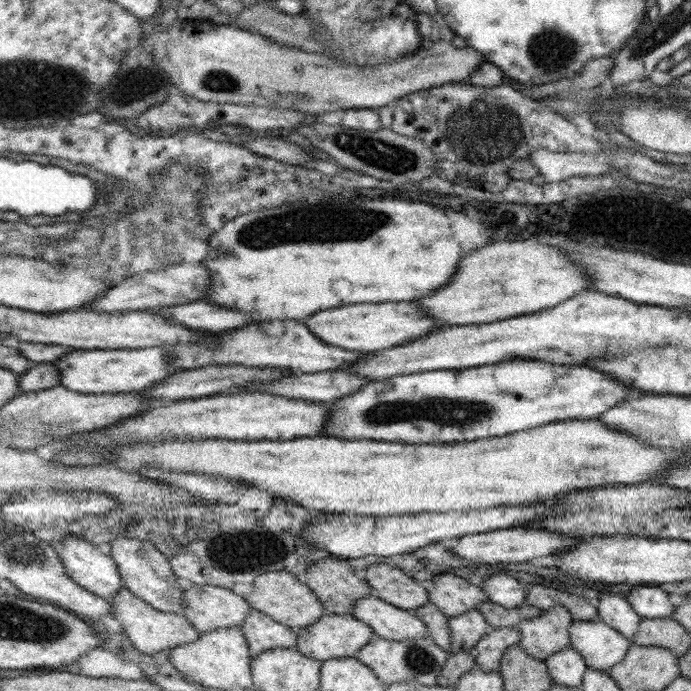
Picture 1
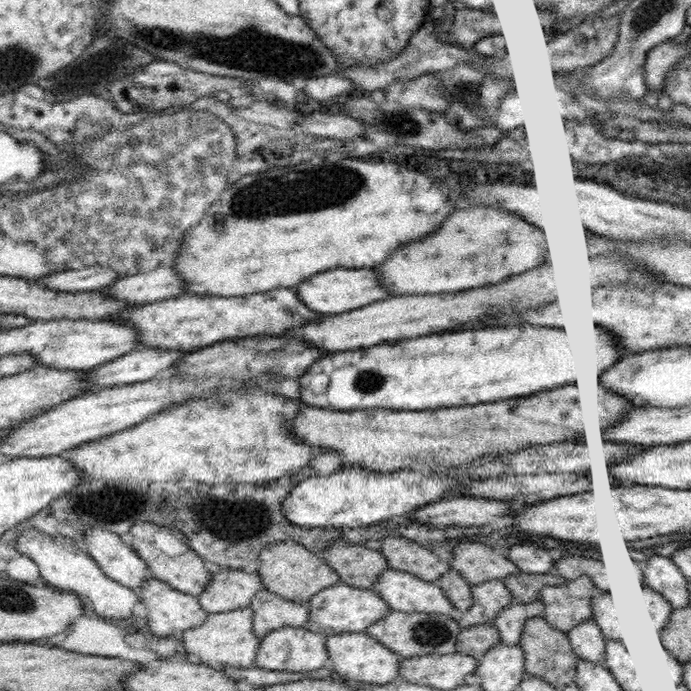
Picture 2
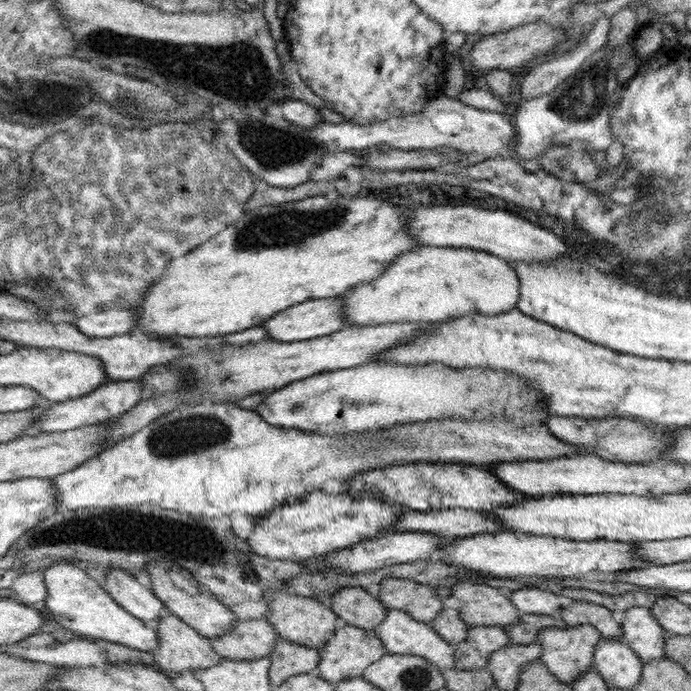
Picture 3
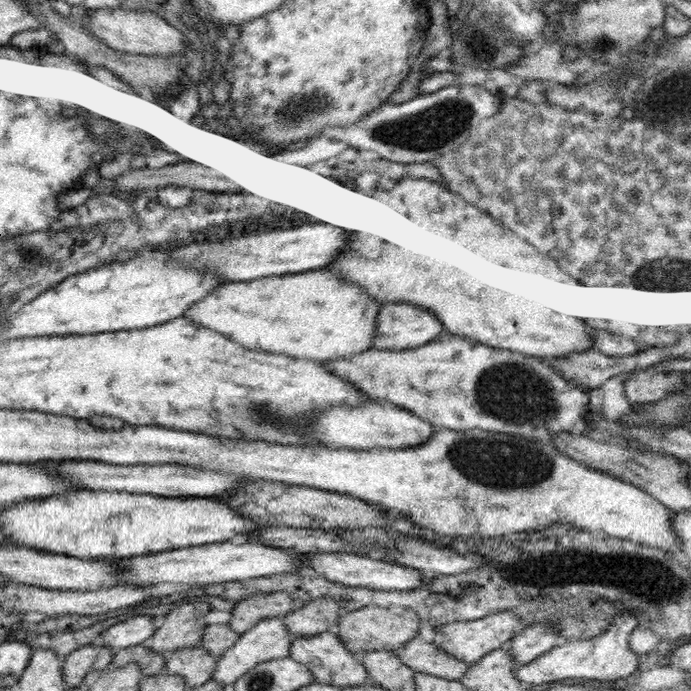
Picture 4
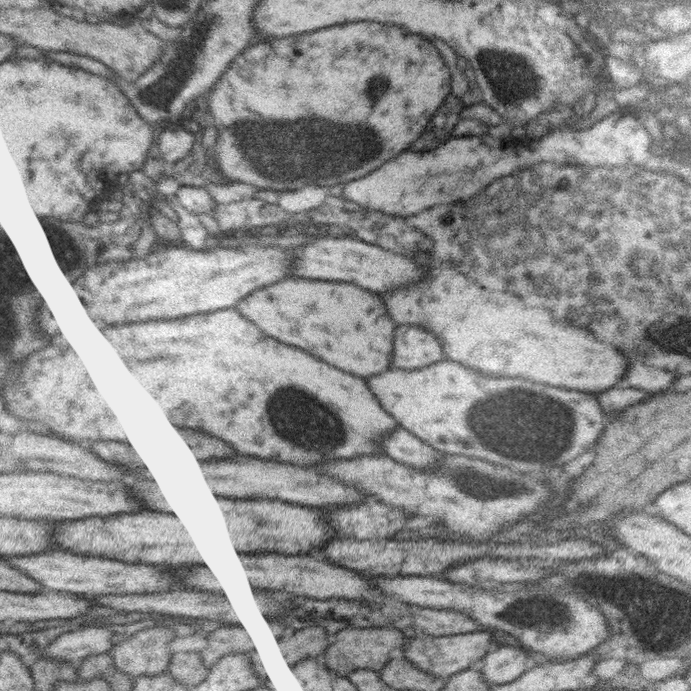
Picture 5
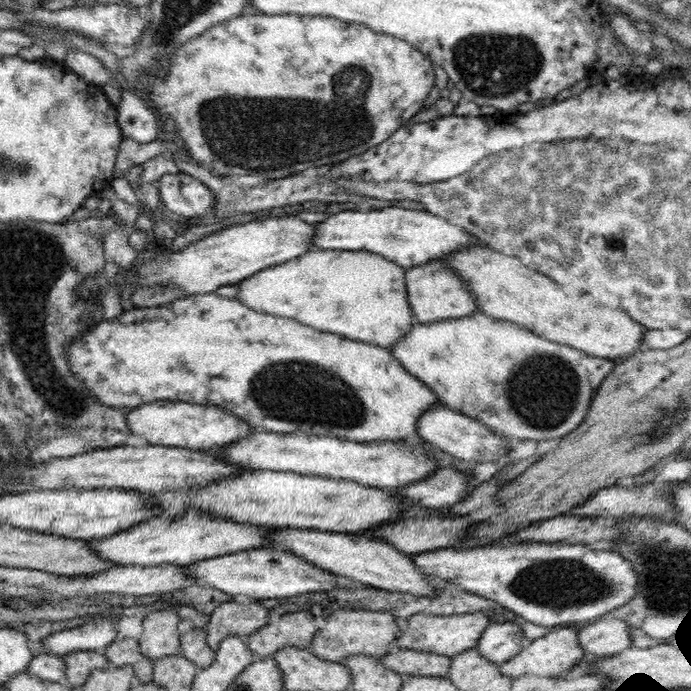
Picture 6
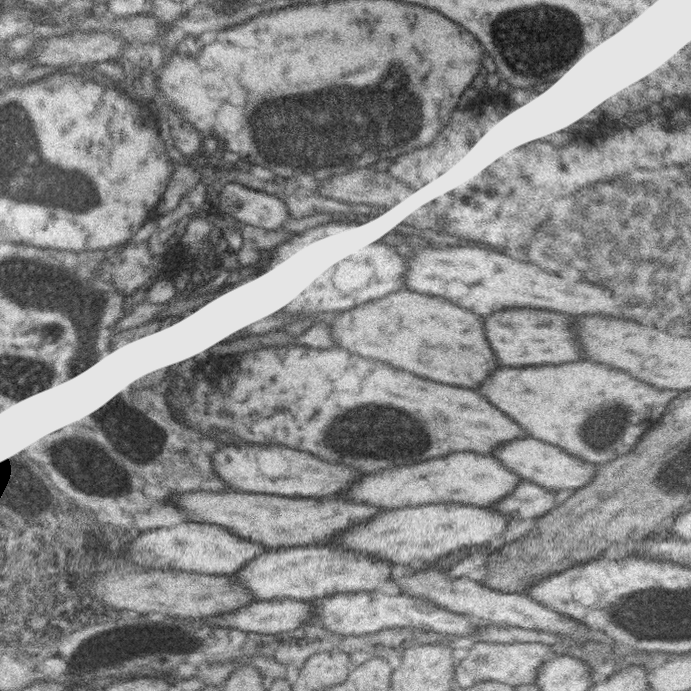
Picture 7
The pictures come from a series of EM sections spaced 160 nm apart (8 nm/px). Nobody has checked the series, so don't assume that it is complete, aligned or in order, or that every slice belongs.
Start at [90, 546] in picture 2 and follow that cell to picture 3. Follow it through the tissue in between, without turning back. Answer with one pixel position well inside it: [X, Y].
[122, 587]

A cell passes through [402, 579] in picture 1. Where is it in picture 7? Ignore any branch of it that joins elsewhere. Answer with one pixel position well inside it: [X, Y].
[324, 670]

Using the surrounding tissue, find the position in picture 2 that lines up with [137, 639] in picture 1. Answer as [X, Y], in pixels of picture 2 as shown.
[140, 612]

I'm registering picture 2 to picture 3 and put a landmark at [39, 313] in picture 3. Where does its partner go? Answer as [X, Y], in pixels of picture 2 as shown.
[39, 286]

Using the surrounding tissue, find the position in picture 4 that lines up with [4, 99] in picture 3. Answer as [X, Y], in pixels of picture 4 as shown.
[689, 101]

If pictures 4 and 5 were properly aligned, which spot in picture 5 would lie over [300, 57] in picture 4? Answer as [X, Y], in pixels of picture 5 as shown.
[304, 95]

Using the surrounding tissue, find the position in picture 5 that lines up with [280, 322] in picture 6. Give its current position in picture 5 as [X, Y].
[297, 348]

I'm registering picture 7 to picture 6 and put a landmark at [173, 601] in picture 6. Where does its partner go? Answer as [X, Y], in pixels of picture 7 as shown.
[262, 642]

